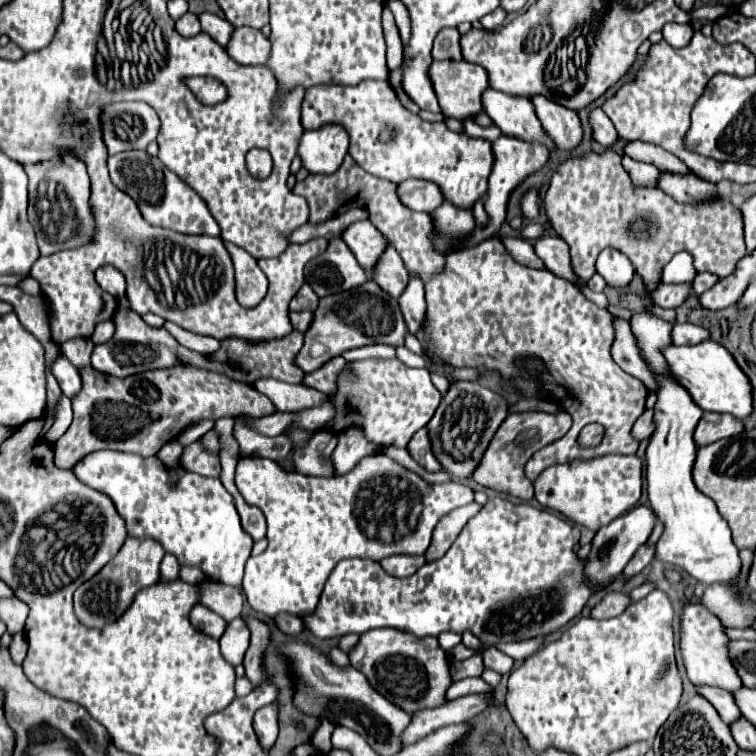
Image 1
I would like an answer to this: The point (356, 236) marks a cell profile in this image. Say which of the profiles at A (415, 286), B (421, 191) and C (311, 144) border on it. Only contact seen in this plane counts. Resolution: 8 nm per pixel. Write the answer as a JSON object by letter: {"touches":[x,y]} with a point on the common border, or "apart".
{"A":"apart","B":"apart","C":"apart"}

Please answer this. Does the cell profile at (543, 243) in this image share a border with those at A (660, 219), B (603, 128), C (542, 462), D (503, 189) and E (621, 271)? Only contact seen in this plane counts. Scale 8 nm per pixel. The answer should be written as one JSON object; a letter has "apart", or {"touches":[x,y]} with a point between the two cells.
{"A":{"touches":[569,256]},"B":"apart","C":{"touches":[559,275]},"D":"apart","E":"apart"}

